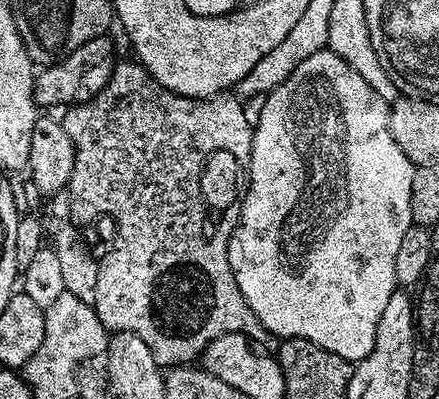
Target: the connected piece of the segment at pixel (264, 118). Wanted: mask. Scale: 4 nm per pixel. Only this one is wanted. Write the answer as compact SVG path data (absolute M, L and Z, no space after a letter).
M330 47L323 48L301 62L299 66L275 89L266 94L263 110L259 113L251 134L251 165L249 161L249 180L241 198L239 222L231 233L231 242L227 245L225 256L231 270L235 273L237 285L241 293L253 307L253 315L261 319L261 323L270 333L280 339L288 337L305 337L341 355L346 361L358 363L363 361L373 349L377 335L377 323L381 323L381 314L389 299L397 291L395 272L397 271L397 251L401 248L401 239L405 239L405 231L412 226L409 211L409 191L413 187L415 166L397 147L393 135L389 131L389 103L357 75L357 71L343 56L335 53Z

